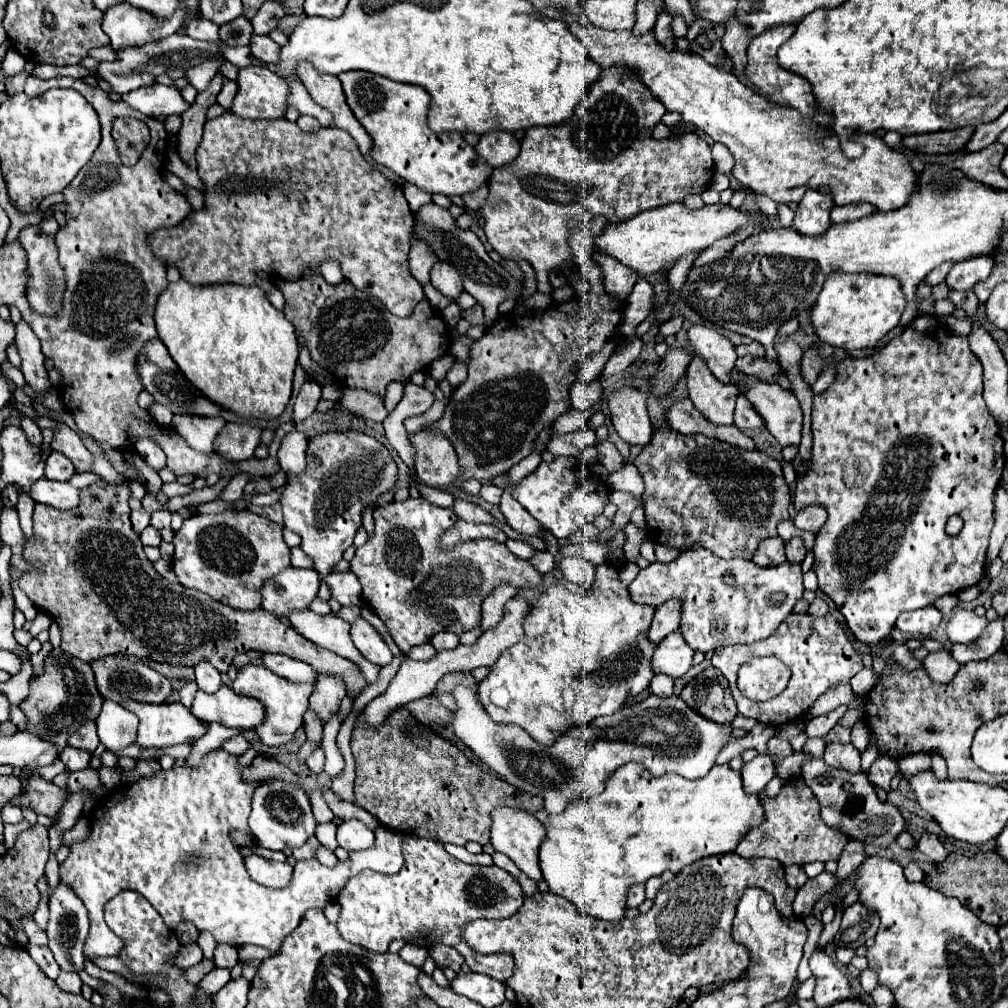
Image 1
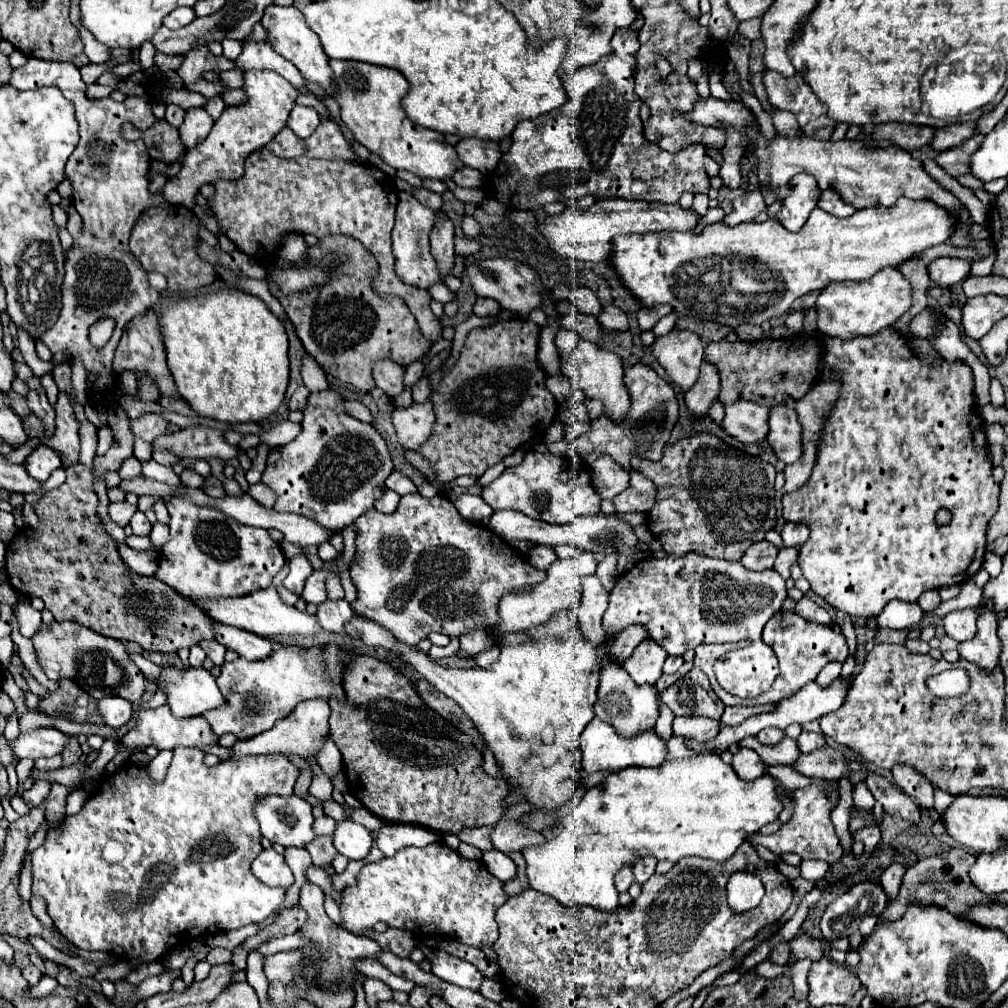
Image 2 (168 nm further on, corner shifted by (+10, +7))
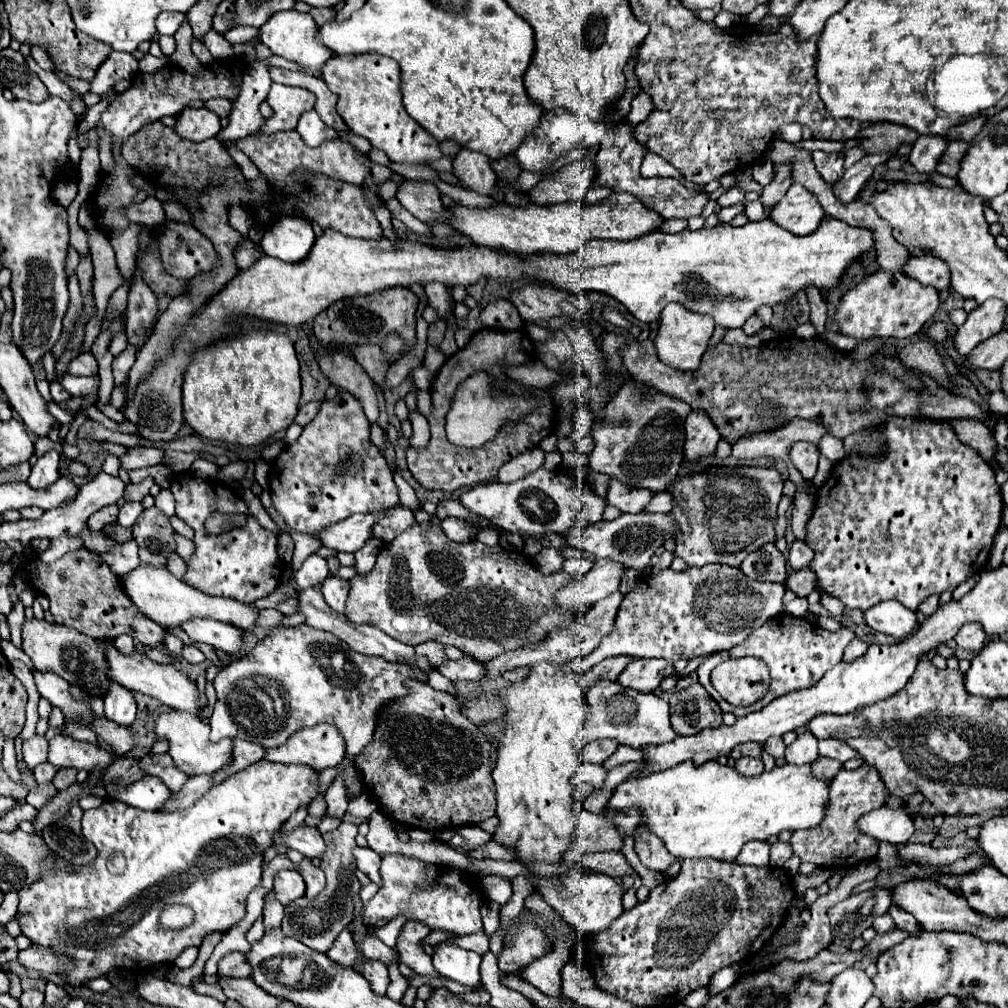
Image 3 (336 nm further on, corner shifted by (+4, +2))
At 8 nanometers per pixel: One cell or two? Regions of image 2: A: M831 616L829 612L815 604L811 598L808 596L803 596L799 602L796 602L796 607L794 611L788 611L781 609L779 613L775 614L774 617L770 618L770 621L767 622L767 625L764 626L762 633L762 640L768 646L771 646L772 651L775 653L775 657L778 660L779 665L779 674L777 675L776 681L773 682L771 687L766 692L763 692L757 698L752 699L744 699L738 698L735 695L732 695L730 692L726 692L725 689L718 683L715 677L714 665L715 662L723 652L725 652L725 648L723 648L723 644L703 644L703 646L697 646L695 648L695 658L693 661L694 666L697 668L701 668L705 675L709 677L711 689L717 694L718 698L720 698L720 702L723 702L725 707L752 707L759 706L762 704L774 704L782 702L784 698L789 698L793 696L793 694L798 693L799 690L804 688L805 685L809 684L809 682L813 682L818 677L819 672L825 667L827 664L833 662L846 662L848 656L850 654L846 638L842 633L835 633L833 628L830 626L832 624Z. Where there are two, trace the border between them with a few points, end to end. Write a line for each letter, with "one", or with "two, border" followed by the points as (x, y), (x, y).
A: two, border (793, 611), (806, 619), (829, 625)

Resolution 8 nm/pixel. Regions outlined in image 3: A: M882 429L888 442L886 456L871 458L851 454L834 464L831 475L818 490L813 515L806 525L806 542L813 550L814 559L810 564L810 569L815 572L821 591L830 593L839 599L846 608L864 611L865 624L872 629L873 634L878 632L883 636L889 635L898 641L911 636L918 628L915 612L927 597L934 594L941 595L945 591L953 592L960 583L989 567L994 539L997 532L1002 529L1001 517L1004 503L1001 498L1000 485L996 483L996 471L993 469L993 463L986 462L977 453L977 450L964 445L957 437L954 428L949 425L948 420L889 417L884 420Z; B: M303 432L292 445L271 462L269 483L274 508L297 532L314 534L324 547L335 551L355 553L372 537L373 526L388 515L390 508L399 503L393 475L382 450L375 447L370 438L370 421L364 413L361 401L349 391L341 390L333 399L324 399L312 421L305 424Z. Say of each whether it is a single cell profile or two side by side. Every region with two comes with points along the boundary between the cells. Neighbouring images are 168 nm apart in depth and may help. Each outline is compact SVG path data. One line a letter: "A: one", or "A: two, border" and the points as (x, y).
A: two, border (864, 611), (877, 602), (893, 599), (914, 612)
B: two, border (388, 511), (386, 509), (379, 509), (351, 514), (347, 518), (342, 518), (315, 534)

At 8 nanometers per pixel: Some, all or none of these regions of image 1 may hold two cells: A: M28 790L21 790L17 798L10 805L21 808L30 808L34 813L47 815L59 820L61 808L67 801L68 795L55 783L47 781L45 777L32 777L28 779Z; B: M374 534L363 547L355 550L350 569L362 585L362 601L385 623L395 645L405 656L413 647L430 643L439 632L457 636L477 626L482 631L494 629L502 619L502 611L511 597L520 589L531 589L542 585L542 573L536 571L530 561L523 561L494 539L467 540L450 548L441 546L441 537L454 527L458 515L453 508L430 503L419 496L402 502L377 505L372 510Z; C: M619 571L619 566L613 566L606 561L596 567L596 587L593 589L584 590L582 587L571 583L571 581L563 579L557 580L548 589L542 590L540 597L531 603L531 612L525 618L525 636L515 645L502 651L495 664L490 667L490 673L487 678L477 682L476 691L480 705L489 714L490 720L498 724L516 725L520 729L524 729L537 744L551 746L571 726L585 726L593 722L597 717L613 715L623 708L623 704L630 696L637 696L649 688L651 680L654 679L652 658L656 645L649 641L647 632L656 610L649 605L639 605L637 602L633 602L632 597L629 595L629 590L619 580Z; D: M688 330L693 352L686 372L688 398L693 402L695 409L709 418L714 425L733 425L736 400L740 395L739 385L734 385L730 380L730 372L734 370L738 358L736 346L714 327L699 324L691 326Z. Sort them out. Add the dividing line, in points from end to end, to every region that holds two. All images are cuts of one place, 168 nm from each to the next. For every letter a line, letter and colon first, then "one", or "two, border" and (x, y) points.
A: one
B: two, border (517, 590), (508, 583), (497, 586), (482, 601), (481, 617), (478, 625)
C: one
D: two, border (693, 353), (699, 355), (704, 360), (706, 366), (722, 382), (731, 383)

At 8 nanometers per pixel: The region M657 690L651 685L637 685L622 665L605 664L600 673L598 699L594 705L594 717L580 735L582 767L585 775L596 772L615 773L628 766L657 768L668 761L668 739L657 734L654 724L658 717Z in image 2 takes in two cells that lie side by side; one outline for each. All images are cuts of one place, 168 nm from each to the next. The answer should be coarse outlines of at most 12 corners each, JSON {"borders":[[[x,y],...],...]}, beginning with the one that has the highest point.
{"borders":[[[622,665],[600,673],[594,717],[620,736],[654,727],[657,690]],[[593,717],[580,735],[585,775],[668,761],[655,727],[620,736]]]}

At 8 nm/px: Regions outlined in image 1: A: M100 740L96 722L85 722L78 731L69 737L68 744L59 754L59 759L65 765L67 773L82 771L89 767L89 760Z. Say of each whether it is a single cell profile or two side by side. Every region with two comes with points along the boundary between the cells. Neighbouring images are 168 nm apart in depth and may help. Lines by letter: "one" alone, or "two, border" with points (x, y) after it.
A: two, border (67, 745), (80, 748), (91, 754)

